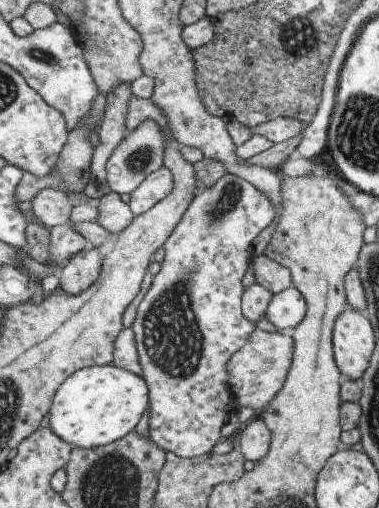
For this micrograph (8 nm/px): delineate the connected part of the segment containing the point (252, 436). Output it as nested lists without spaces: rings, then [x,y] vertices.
[[[264,419],[250,420],[241,432],[240,442],[239,449],[245,454],[247,461],[256,464],[272,451],[272,430]]]

